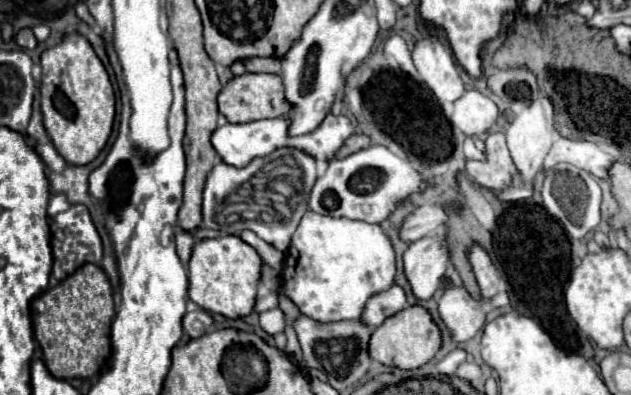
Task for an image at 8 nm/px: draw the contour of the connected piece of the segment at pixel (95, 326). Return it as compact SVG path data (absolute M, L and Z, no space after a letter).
M94 263L76 269L62 285L38 295L30 307L34 337L44 353L44 363L58 379L94 377L110 357L110 329L114 321L112 287Z

